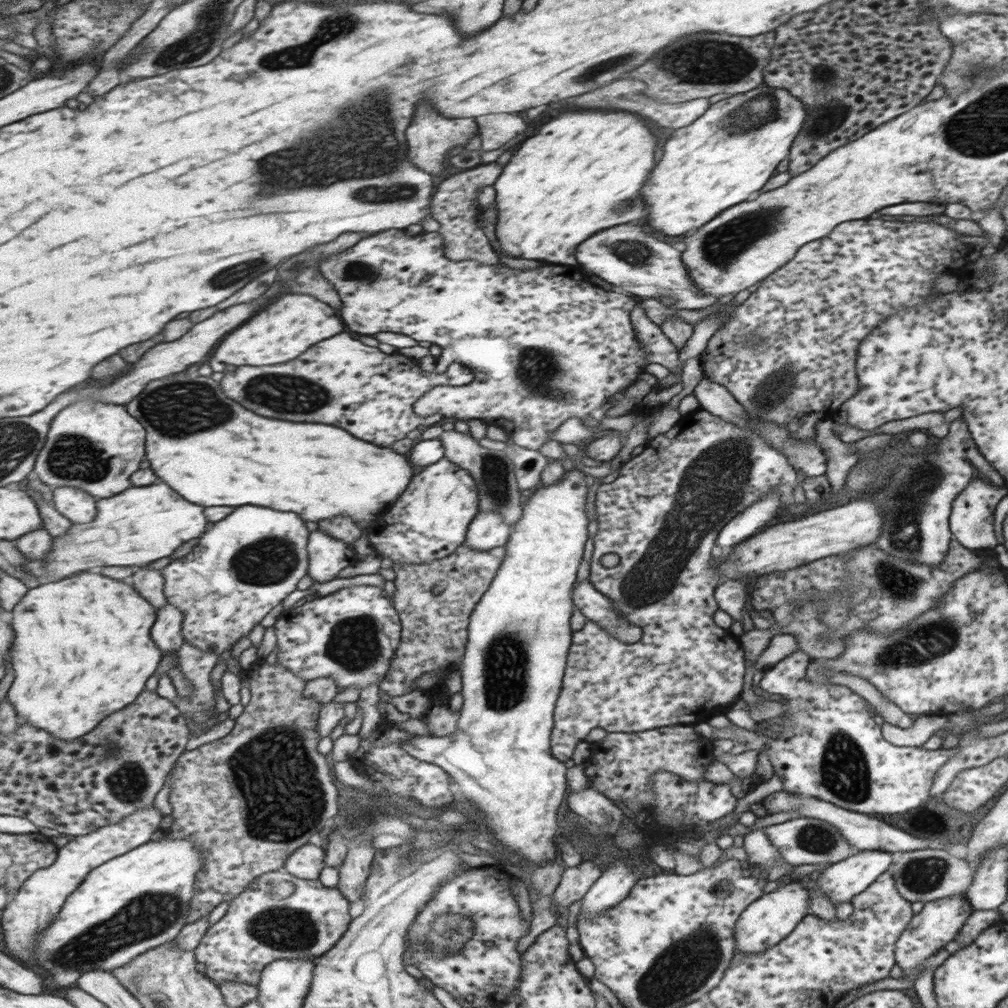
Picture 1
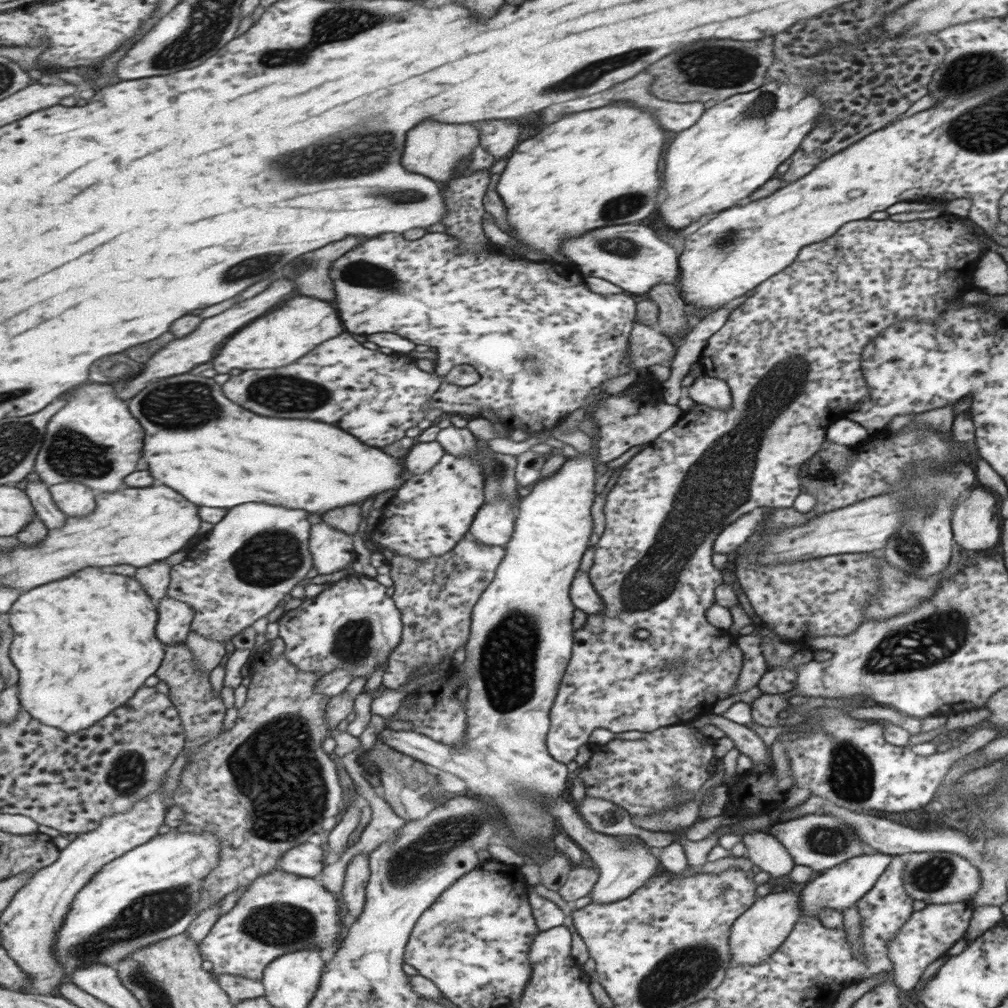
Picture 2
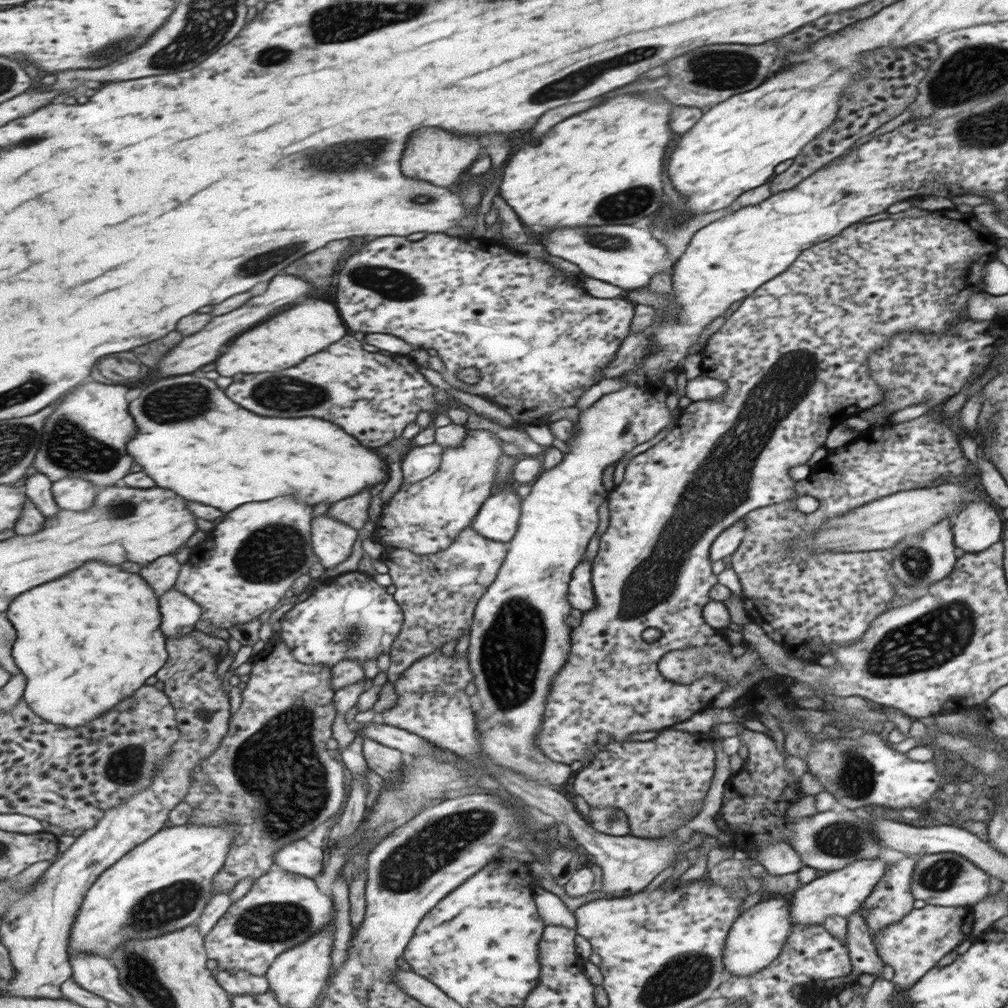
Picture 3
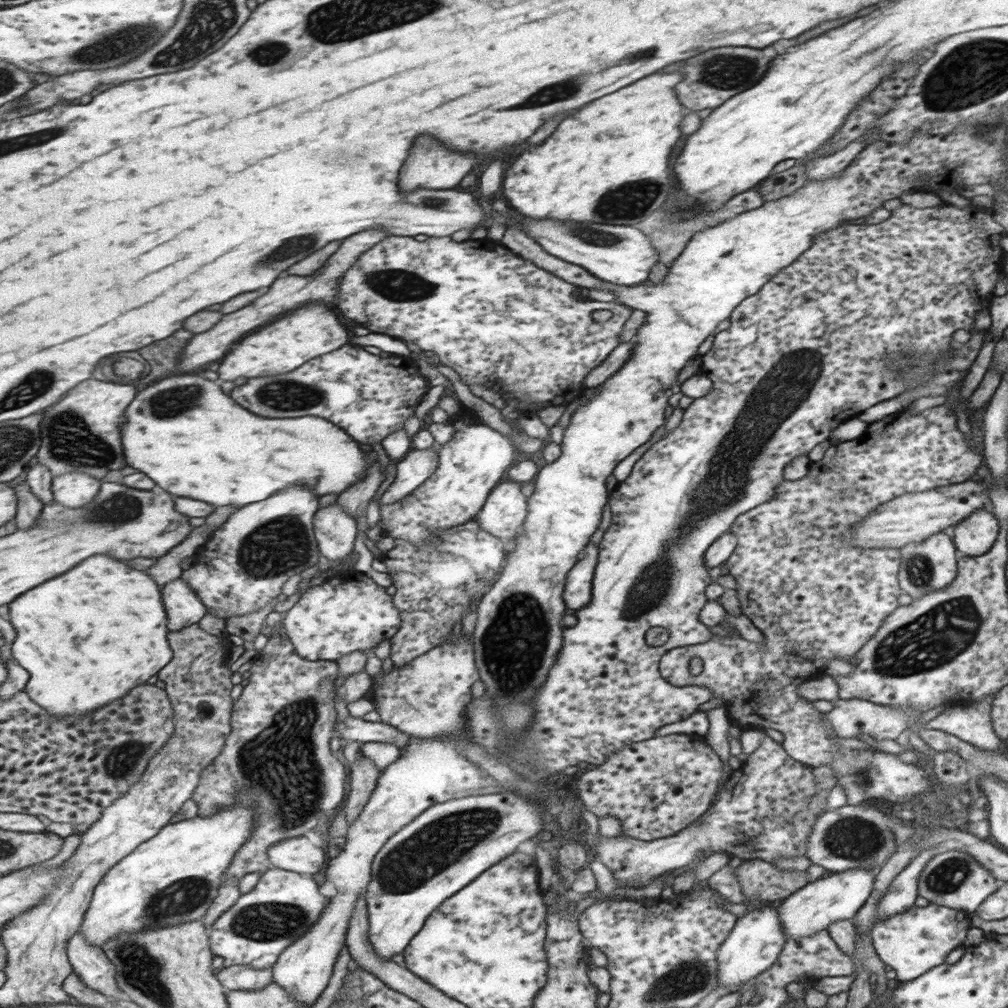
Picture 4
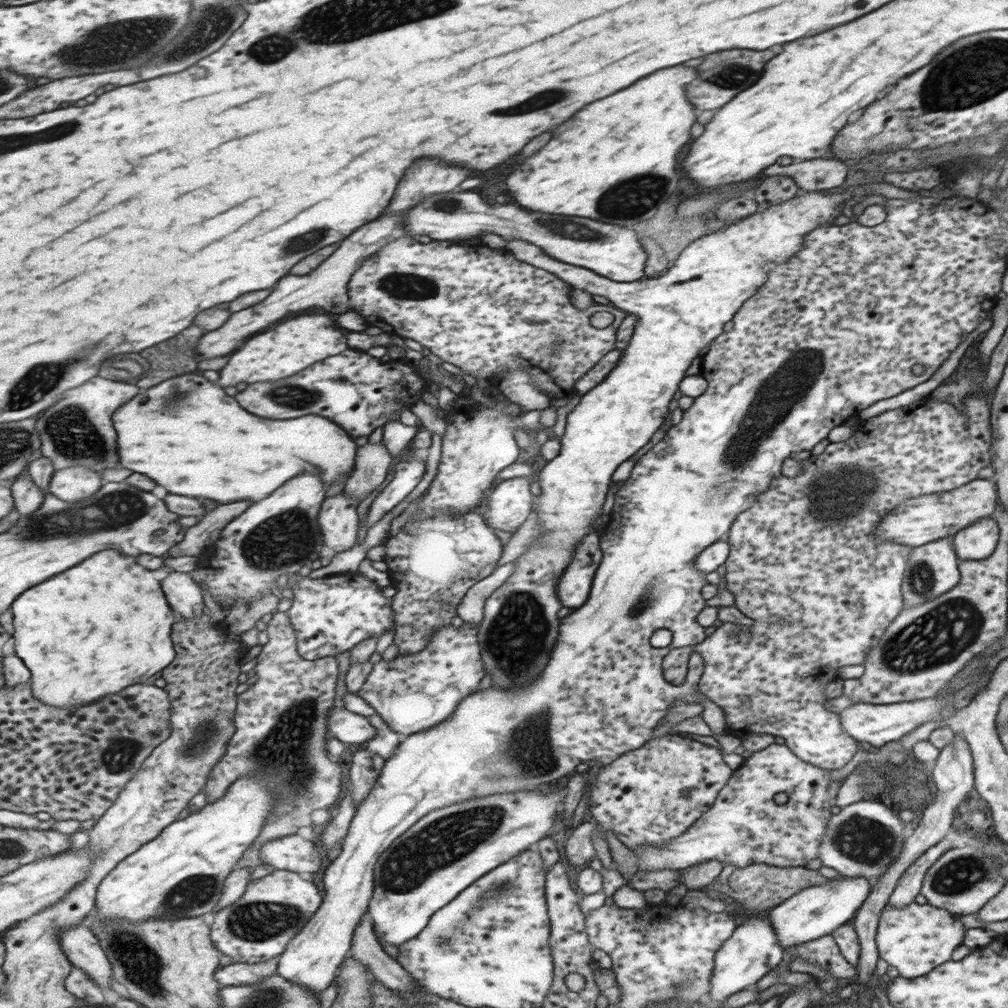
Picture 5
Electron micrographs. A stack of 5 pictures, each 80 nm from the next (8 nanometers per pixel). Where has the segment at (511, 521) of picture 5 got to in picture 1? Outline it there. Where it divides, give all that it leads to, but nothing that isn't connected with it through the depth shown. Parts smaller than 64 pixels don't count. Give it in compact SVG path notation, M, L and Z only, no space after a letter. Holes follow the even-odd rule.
M478 512L474 516L474 521L469 524L466 541L462 546L471 548L471 550L485 551L504 547L510 533L511 526L506 525L499 514Z

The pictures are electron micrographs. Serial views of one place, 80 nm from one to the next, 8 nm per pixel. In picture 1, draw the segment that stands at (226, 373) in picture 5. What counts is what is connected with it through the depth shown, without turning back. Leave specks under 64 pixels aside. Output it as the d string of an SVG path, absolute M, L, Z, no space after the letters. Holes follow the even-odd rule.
M287 294L273 302L269 308L259 312L253 320L235 330L223 344L218 346L209 366L213 372L223 372L231 366L273 366L295 360L307 352L313 344L333 338L345 332L343 320L337 316L337 310L326 302L321 302L307 294Z

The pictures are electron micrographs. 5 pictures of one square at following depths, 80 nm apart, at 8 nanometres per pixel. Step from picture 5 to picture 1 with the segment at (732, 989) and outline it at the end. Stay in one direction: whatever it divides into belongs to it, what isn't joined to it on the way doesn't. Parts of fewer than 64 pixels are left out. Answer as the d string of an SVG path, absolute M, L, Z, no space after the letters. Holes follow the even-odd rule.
M788 883L769 893L763 893L759 900L754 900L751 908L743 912L743 920L739 920L739 928L735 928L734 952L744 952L745 955L761 955L763 951L776 946L781 940L801 922L802 918L809 914L809 890L805 890L799 883Z

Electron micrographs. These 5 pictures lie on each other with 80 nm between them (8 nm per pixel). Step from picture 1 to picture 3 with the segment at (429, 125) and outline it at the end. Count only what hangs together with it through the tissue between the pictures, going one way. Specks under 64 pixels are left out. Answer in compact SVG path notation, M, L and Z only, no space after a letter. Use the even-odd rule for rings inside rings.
M419 128L415 136L411 136L411 144L407 144L407 156L403 156L403 172L407 178L424 180L435 186L451 186L459 174L477 158L479 142L475 138L451 136L439 128Z

